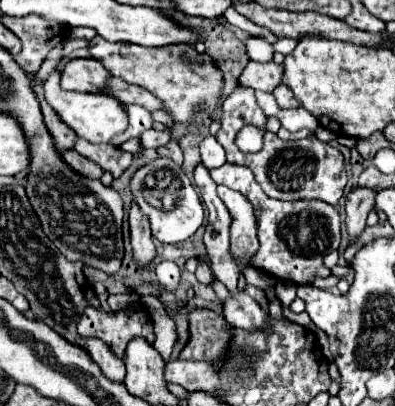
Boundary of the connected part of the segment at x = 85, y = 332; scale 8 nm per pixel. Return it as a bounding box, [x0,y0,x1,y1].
[77,301,155,361]

